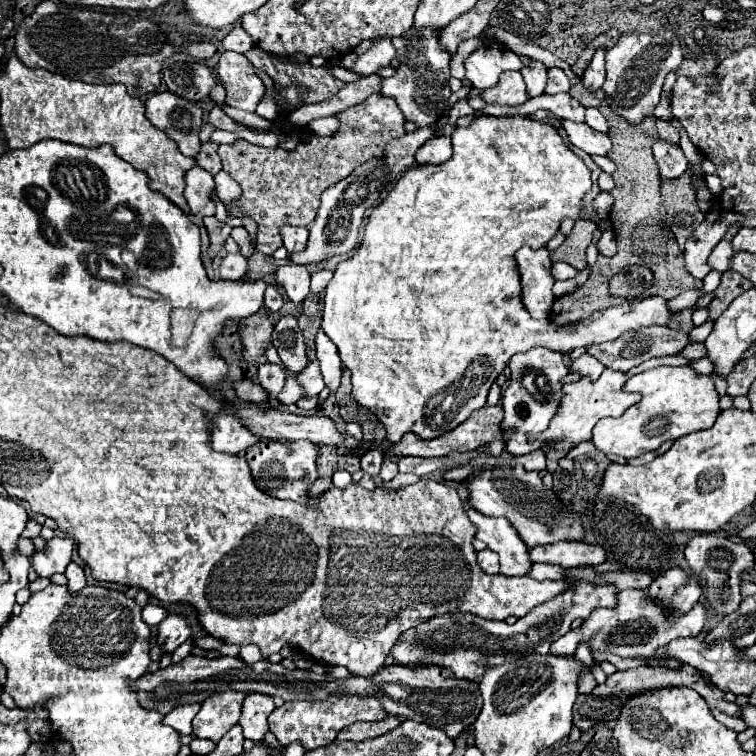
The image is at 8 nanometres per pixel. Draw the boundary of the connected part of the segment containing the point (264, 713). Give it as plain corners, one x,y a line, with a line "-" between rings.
249,693
249,697
243,701
243,713
239,719
245,739
251,739
253,743
263,743
263,737
269,731
267,717
273,713
273,709
273,699
267,699
267,695

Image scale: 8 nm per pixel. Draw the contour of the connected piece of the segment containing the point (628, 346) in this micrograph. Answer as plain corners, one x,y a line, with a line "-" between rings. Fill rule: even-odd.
651,325
647,327
643,333
625,333
615,341
607,341
607,343
599,343
599,345
591,345
587,349
589,355
593,355
595,359
599,359
605,367
615,369
615,371
629,371
631,367
637,367
639,363
651,359
651,357
665,357
665,355
679,355
685,347
689,345
689,333
679,331
679,329
669,329
669,327
661,327
661,325

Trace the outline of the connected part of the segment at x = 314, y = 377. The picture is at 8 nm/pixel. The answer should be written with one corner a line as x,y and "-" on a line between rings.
317,361
309,363
307,369
297,375
297,381
301,381
303,397
317,397
325,389
325,383
323,383
323,377
321,377
321,369
319,369

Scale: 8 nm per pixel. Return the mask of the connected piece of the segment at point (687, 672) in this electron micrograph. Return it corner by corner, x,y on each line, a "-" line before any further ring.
683,665
681,669
675,669
675,671
665,669
665,667
635,667
635,669
629,669
629,671
617,671
617,673
609,675
607,681
603,685
597,685
589,695
579,695
577,697
575,707
573,707
573,723
581,731
587,731
587,729
593,729
593,727
609,727
609,729
613,729
615,723
617,723
621,707
627,703
627,699
631,695
635,695
639,691
645,691
645,689
663,689
663,687
679,687
679,685
695,689
707,701
709,707
717,707
719,711
723,711
723,713
727,713
731,717
741,717
739,707
727,703
723,699
723,693
715,691
711,687
707,675
695,671
693,667

